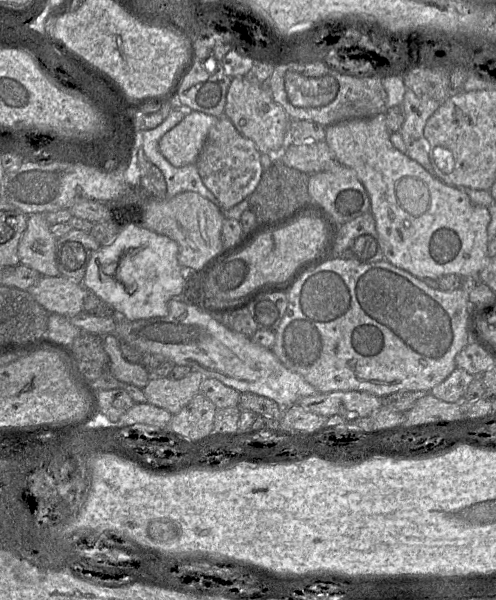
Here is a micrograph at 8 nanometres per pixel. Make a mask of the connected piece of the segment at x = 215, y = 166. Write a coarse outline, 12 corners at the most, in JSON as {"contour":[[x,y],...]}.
{"contour":[[225,115],[208,132],[196,165],[231,209],[263,172],[253,141]]}

